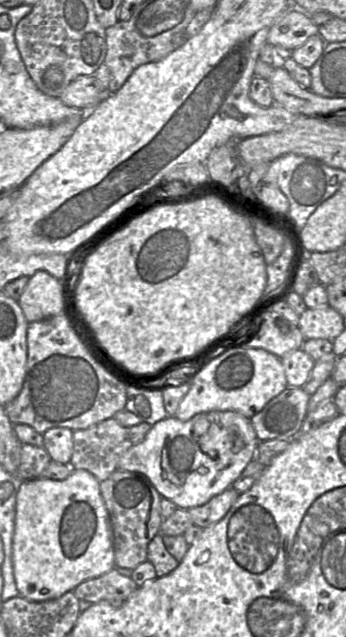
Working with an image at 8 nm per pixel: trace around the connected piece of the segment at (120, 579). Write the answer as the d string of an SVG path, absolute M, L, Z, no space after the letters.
M115 568L97 578L80 583L73 593L80 601L91 604L100 601L123 602L138 588L130 578L121 575Z

